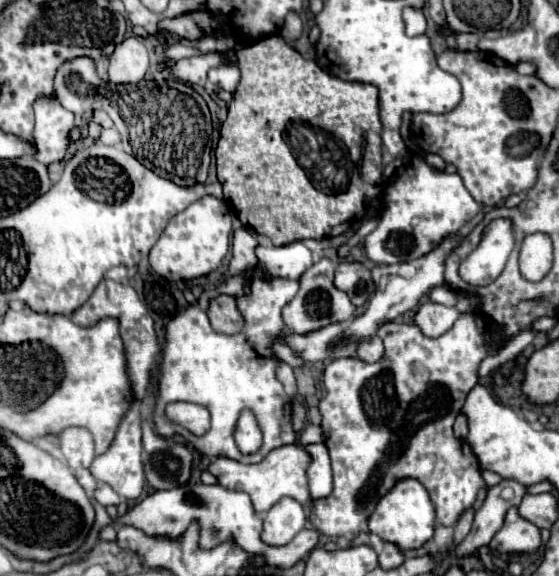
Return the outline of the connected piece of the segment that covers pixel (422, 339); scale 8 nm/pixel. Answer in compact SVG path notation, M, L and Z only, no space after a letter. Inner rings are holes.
M462 314L458 318L458 322L442 336L438 338L428 338L422 334L422 330L416 326L416 324L404 324L404 322L388 322L384 326L380 326L380 338L384 342L384 356L374 362L374 364L368 364L368 362L362 362L360 358L336 358L328 364L328 382L326 382L326 370L324 370L324 386L326 386L326 396L320 400L320 414L322 414L322 430L324 430L324 444L328 446L328 452L330 452L330 460L332 460L332 476L334 476L334 490L330 496L326 498L320 498L320 500L314 500L312 504L312 512L310 512L310 524L320 530L322 534L330 536L330 538L346 538L346 540L352 540L362 528L364 524L368 522L370 514L374 512L376 508L376 502L400 480L400 478L416 478L420 480L420 484L428 490L430 494L430 500L436 508L436 520L444 526L454 526L460 518L460 514L464 510L468 510L476 498L478 498L478 492L482 488L490 488L484 480L482 480L482 468L478 464L478 458L474 454L474 450L468 446L468 442L464 440L458 440L454 436L454 420L456 416L460 414L464 402L466 402L466 396L468 392L478 384L478 366L480 362L486 358L486 350L482 346L482 334L478 332L476 328L476 322L470 314Z

